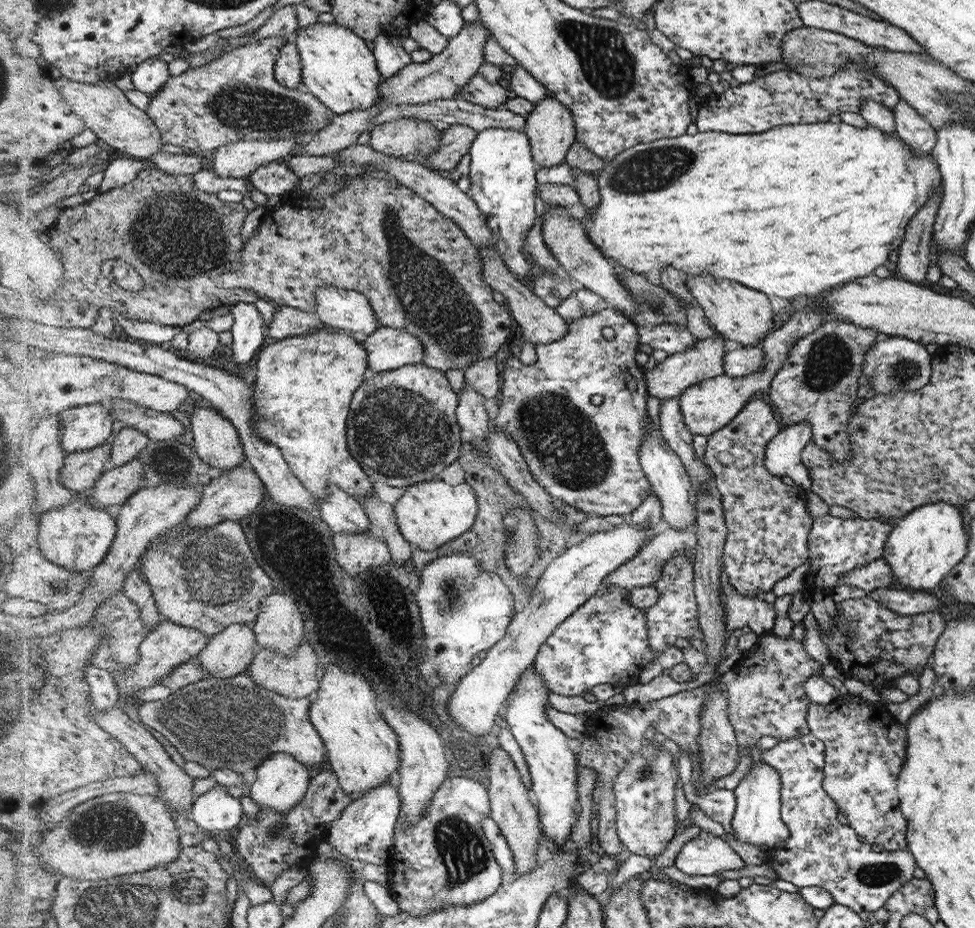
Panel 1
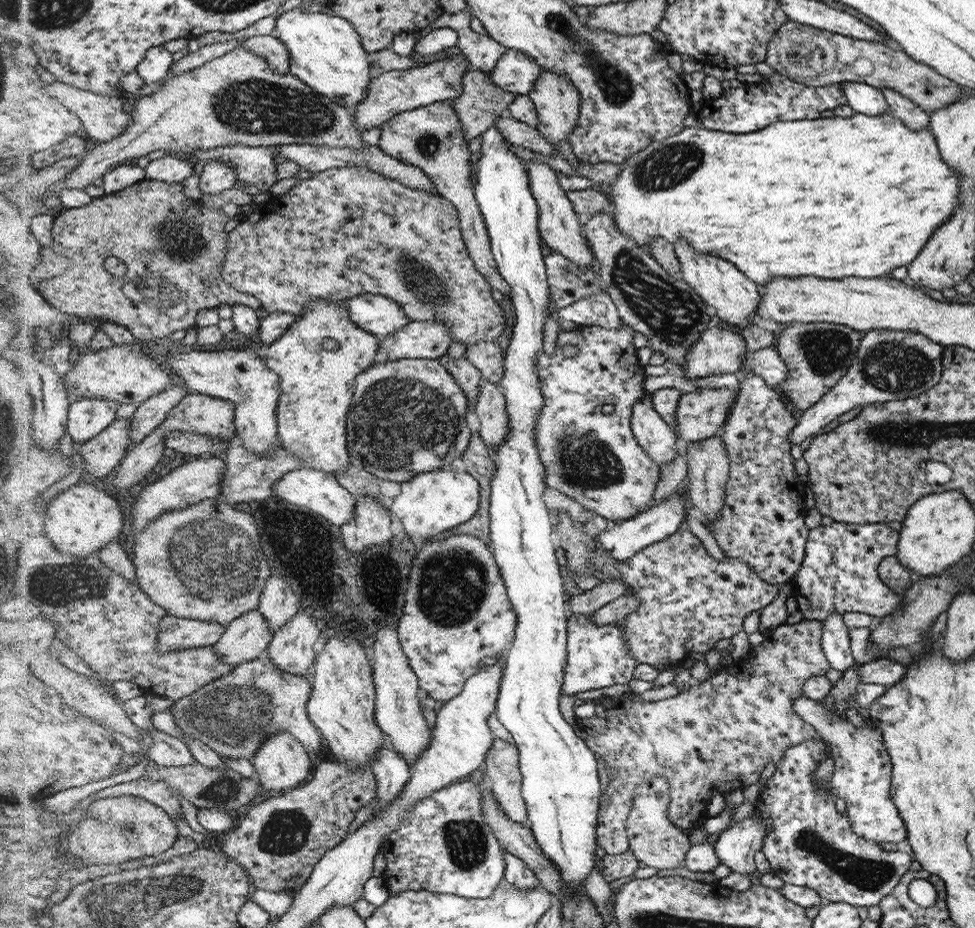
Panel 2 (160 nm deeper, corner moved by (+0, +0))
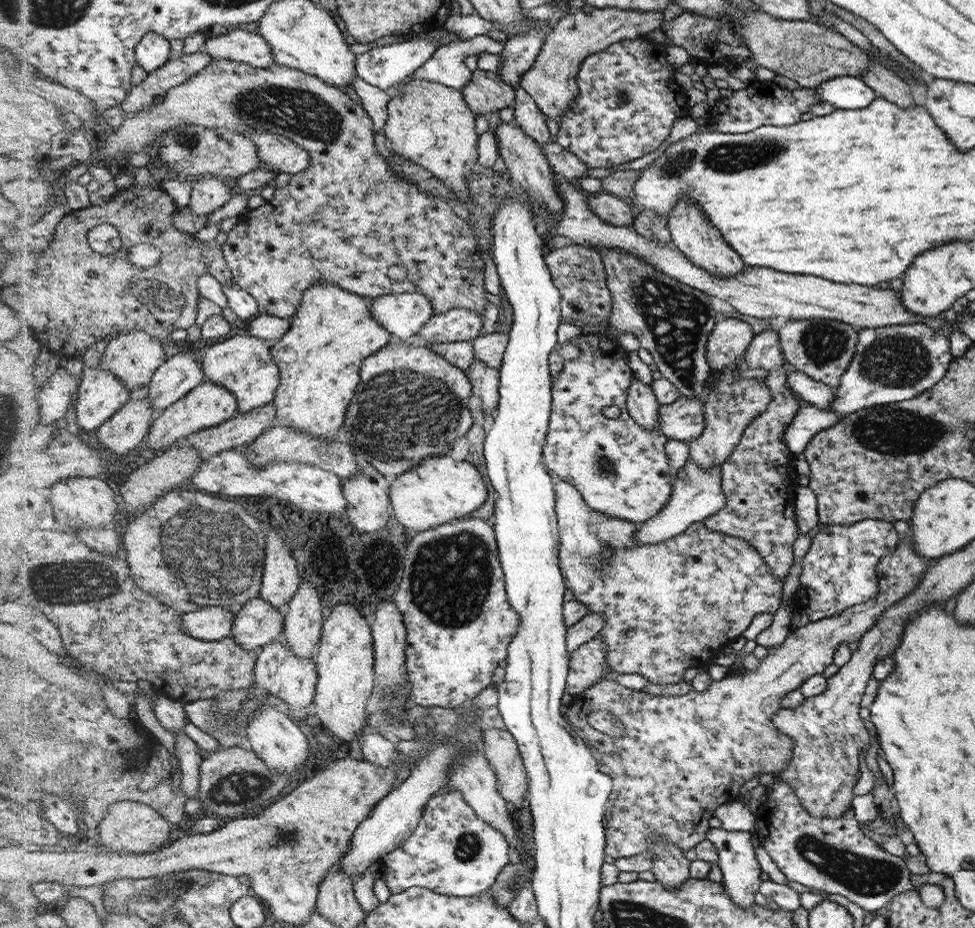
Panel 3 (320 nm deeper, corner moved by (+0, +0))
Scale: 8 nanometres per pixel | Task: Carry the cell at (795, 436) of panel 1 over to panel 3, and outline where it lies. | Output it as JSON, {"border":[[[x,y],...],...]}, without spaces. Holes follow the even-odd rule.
{"border":[[[924,323],[860,329],[860,356],[854,357],[847,372],[844,373],[839,387],[836,388],[836,398],[830,403],[828,411],[848,416],[864,408],[901,404],[904,400],[910,400],[940,383],[948,371],[952,358],[949,336],[942,329],[932,328]]]}

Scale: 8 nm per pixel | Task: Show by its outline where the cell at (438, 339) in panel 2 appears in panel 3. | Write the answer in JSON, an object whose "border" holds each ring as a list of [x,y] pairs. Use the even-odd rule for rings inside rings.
{"border":[[[451,308],[450,311],[432,315],[419,334],[426,341],[425,346],[442,342],[472,342],[481,335],[482,328],[484,328],[483,318],[477,312]]]}

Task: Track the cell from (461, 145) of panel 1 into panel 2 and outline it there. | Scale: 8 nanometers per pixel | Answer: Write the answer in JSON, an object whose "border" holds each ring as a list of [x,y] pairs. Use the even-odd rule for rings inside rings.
{"border":[[[482,71],[466,72],[461,83],[462,94],[453,101],[461,118],[465,137],[474,140],[507,113],[516,94],[502,90]]]}

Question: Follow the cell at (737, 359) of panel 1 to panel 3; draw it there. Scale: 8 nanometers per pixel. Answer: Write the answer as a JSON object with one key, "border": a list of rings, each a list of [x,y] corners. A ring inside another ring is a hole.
{"border":[[[788,369],[788,386],[793,391],[799,392],[801,400],[806,404],[811,404],[820,408],[821,410],[828,411],[830,403],[836,398],[837,392],[835,388],[830,388],[826,384],[820,384],[812,378],[808,378],[802,372]]]}

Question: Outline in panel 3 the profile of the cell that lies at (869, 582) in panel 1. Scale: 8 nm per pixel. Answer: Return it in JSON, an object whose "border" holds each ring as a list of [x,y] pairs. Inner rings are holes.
{"border":[[[907,532],[901,536],[898,546],[890,556],[883,556],[880,559],[879,593],[875,598],[861,605],[848,607],[838,616],[830,616],[817,622],[810,621],[807,626],[801,628],[793,626],[786,640],[777,649],[768,649],[768,655],[759,660],[756,669],[741,668],[736,674],[730,673],[721,680],[712,680],[710,686],[702,692],[692,690],[682,696],[648,695],[620,685],[613,677],[604,678],[602,682],[587,688],[586,692],[575,695],[571,702],[567,702],[568,720],[572,721],[572,726],[584,732],[584,738],[588,740],[592,752],[595,752],[596,756],[602,754],[602,758],[608,754],[608,760],[614,760],[616,766],[620,762],[624,770],[630,768],[630,780],[628,778],[616,780],[620,790],[615,794],[616,800],[614,806],[611,806],[610,820],[606,823],[608,856],[618,859],[644,853],[652,833],[662,835],[668,842],[672,841],[672,844],[682,852],[687,852],[696,844],[703,842],[708,832],[708,821],[713,818],[714,808],[722,804],[718,802],[720,796],[722,800],[734,801],[734,798],[738,798],[738,788],[744,786],[754,774],[760,770],[764,773],[779,771],[790,760],[794,741],[780,732],[771,722],[782,709],[783,696],[799,690],[799,687],[811,676],[822,674],[826,667],[834,662],[834,654],[840,644],[859,642],[865,632],[876,625],[885,611],[919,588],[929,567],[934,563],[936,560],[917,553],[912,534]],[[601,708],[614,713],[625,724],[623,736],[606,736],[603,732],[598,732],[590,723],[591,712]]]}

